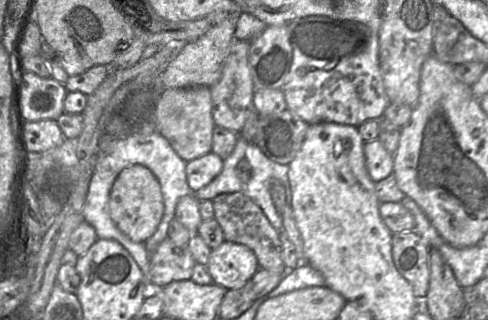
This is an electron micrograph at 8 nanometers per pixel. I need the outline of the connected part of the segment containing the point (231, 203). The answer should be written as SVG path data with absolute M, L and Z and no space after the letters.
M224 193L212 200L214 219L220 225L225 241L245 245L255 254L259 267L278 275L284 275L288 269L281 258L279 231L269 223L260 207L246 195Z

